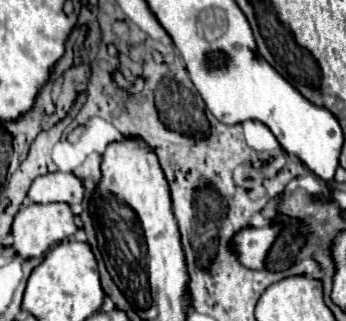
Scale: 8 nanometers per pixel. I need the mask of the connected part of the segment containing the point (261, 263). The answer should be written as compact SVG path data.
M271 224L267 228L243 228L235 234L235 250L239 252L239 260L251 270L265 270L267 254L277 240L283 224Z

